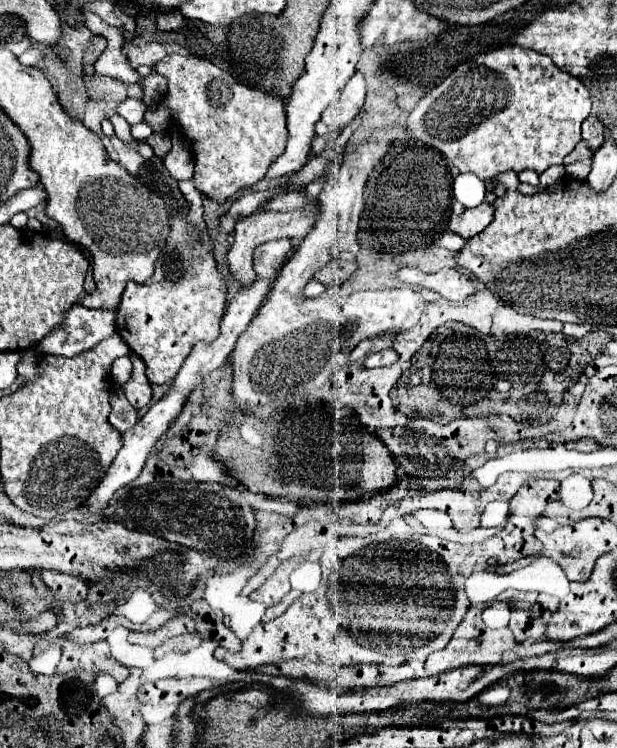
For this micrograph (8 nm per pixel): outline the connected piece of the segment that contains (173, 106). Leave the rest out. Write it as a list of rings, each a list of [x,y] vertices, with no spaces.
[[[169,54],[157,62],[157,72],[167,78],[167,92],[163,98],[163,106],[169,106],[171,110],[171,124],[179,132],[183,132],[183,136],[193,148],[193,156],[195,156],[193,184],[207,198],[223,204],[225,200],[233,198],[239,190],[259,182],[265,176],[267,168],[275,162],[275,158],[279,158],[285,152],[285,144],[287,144],[285,108],[279,98],[267,96],[259,90],[235,82],[235,78],[229,72],[197,56]]]

